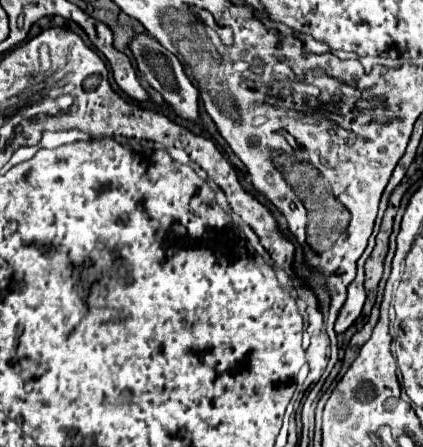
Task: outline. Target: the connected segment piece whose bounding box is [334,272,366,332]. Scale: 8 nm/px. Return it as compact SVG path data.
M360 272L356 276L356 280L348 286L348 298L344 302L342 312L338 314L336 320L336 332L344 332L348 326L352 326L352 322L360 316L362 306L366 302L366 292L364 292L364 272Z

